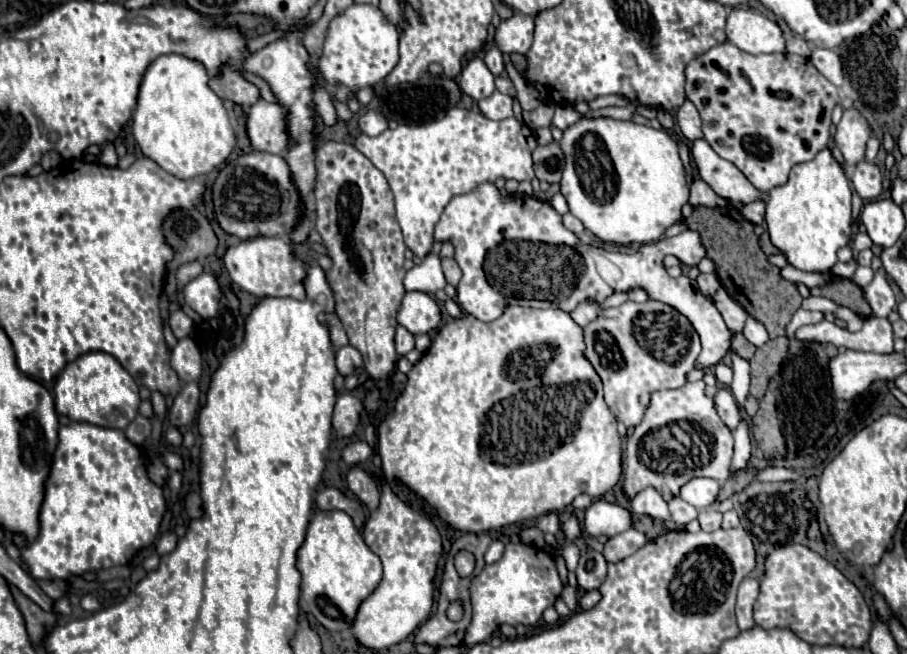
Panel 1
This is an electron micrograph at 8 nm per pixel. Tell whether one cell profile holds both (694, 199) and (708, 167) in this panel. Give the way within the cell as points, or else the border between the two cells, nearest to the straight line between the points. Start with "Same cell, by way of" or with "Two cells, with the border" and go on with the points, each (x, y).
Two cells, with the border (696, 176), (703, 180), (717, 196), (726, 198), (729, 202)

